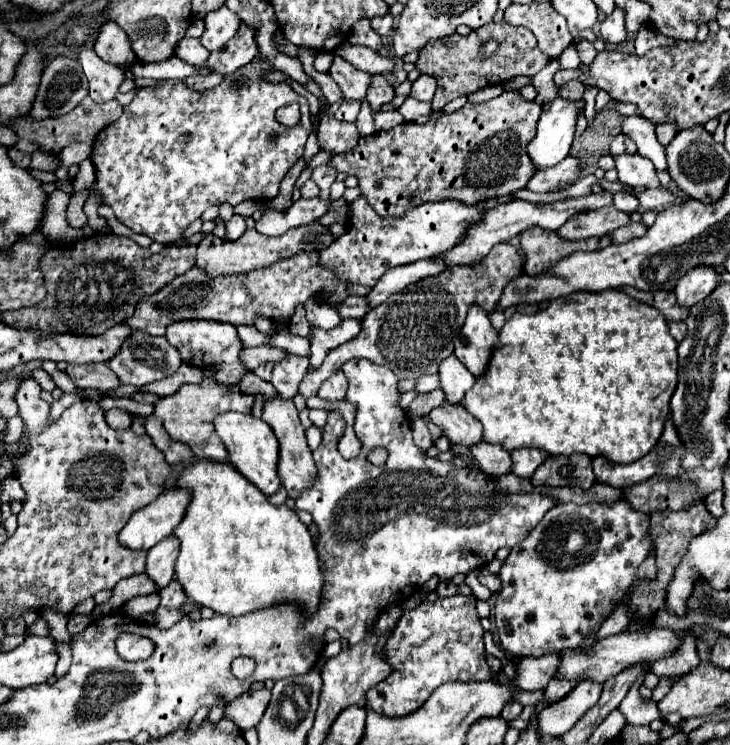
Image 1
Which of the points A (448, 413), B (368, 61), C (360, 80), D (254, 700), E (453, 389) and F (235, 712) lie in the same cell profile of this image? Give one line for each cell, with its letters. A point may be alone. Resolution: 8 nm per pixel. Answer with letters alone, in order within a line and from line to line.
A
B
C
D F
E

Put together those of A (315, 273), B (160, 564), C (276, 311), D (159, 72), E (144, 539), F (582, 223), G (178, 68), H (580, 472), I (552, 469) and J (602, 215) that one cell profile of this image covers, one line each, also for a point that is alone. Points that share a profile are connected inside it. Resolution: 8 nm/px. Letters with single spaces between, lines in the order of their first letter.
A C
B
D G
E
F J
H I

